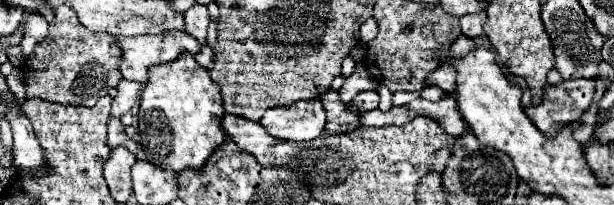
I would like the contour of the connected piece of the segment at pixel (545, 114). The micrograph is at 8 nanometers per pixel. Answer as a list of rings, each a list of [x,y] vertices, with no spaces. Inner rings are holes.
[[[558,82],[554,86],[544,86],[544,98],[540,106],[526,106],[528,118],[538,126],[540,132],[552,134],[564,124],[580,120],[580,116],[590,108],[594,98],[594,82]]]

